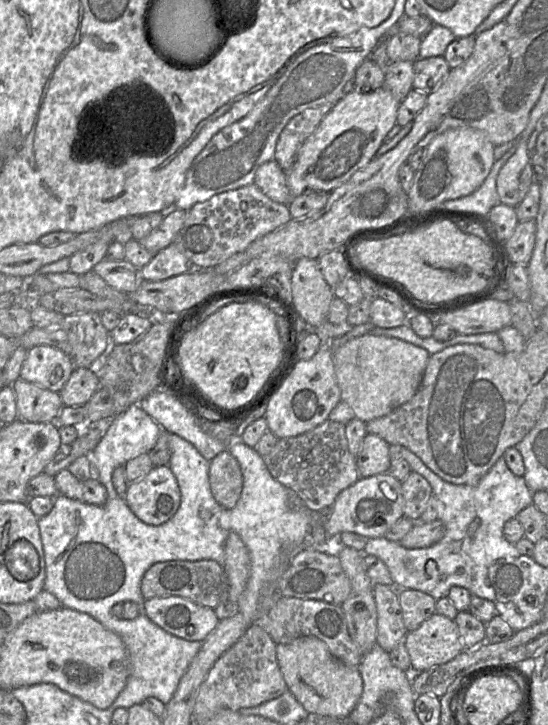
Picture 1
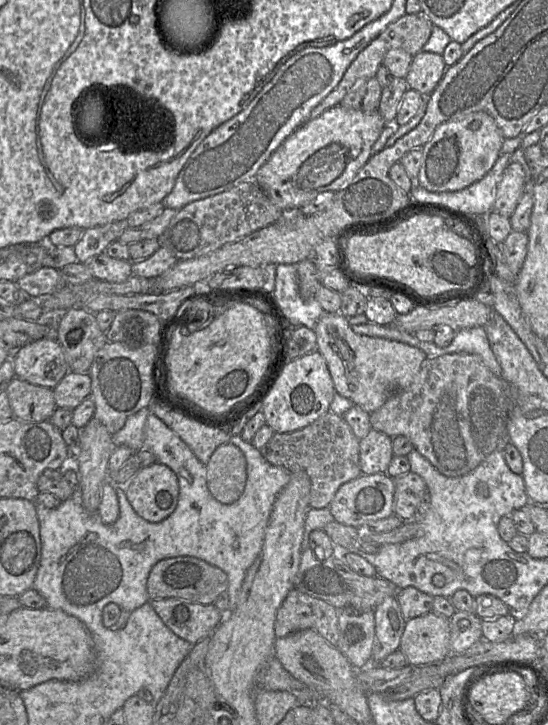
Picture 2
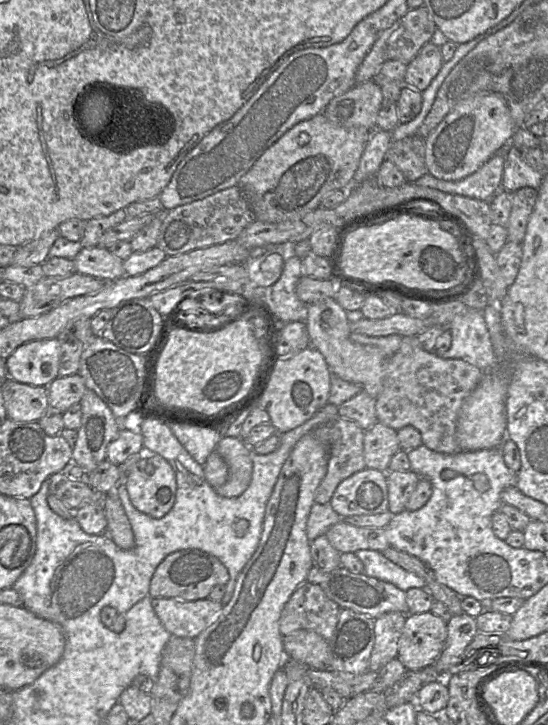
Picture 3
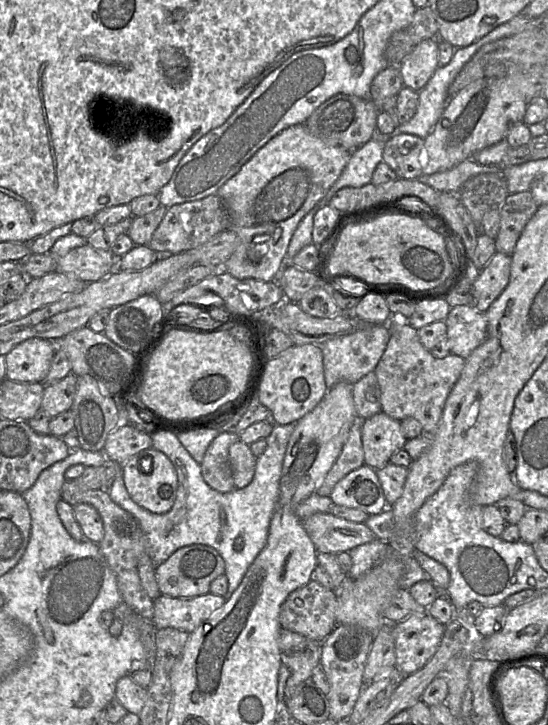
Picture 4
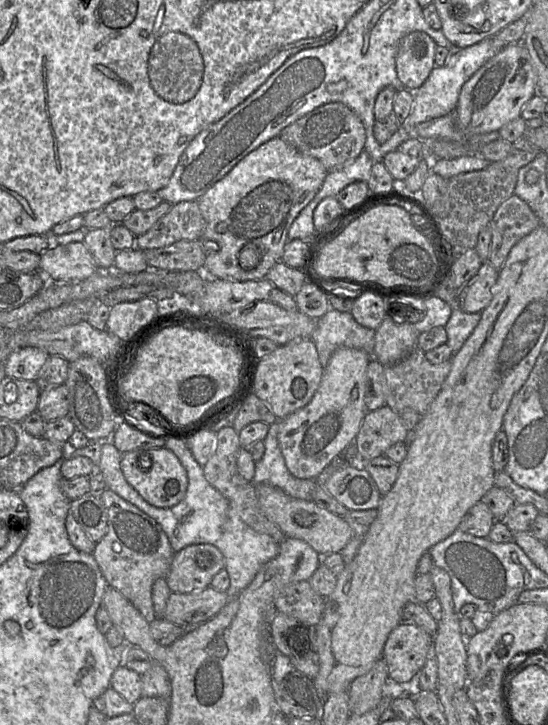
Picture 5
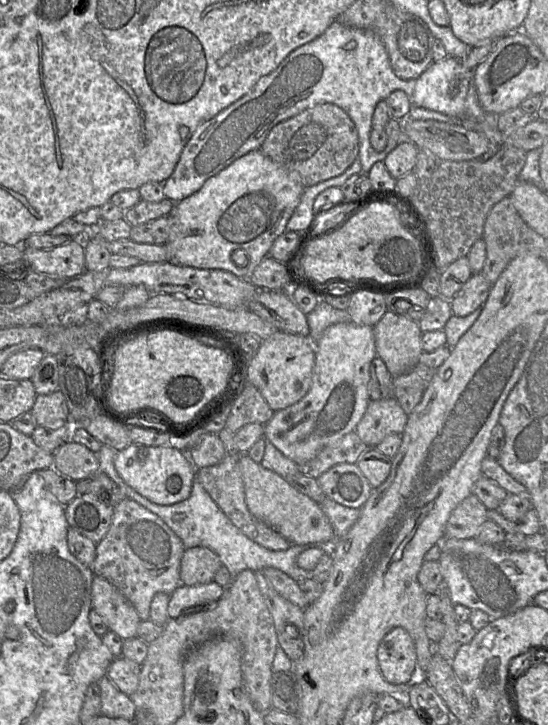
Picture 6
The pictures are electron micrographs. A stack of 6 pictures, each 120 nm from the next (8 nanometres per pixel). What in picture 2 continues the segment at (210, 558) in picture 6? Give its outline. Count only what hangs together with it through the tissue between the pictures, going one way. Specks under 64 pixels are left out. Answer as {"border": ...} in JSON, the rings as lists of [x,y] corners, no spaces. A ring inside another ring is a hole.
{"border":[[[190,556],[162,559],[150,571],[147,591],[152,599],[180,598],[188,602],[213,604],[228,589],[228,576],[218,567]]]}

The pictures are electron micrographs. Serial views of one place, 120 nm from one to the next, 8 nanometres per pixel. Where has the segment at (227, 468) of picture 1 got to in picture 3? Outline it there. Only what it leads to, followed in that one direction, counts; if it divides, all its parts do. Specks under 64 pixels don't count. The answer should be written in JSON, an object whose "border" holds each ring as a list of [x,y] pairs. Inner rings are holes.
{"border":[[[223,436],[215,451],[228,466],[228,479],[219,487],[213,487],[222,497],[238,497],[249,487],[252,480],[253,462],[249,446],[238,437]]]}

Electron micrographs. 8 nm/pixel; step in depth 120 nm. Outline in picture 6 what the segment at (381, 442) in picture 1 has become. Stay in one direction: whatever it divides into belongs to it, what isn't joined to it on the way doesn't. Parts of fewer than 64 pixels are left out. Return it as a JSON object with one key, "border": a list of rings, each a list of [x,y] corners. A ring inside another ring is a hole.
{"border":[[[394,397],[369,401],[355,432],[368,448],[375,448],[390,434],[402,434],[408,415]]]}

